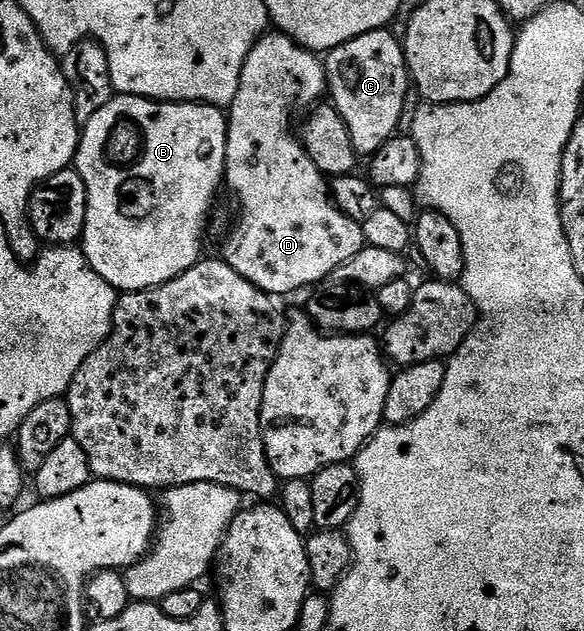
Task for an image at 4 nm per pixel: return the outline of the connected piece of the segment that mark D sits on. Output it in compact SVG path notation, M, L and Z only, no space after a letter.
M270 30L244 62L236 98L228 109L224 184L234 191L242 213L226 240L224 259L260 290L283 298L321 280L329 281L337 268L364 247L361 223L342 213L327 193L302 184L282 188L282 168L314 168L306 147L290 129L290 115L301 108L313 109L327 92L323 57L302 48L292 37Z

